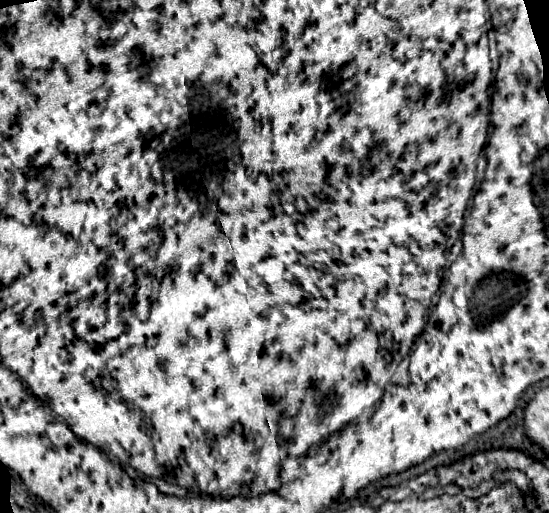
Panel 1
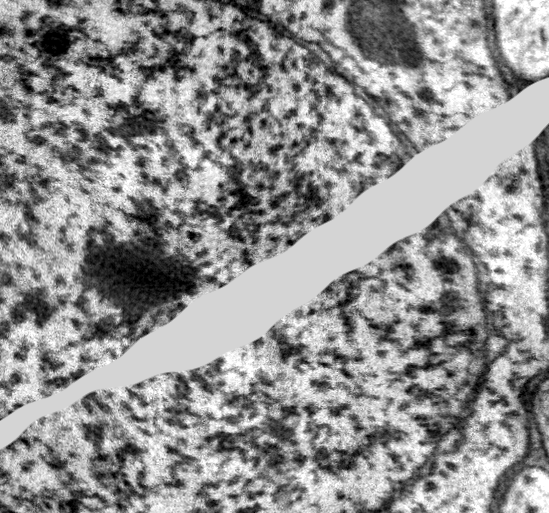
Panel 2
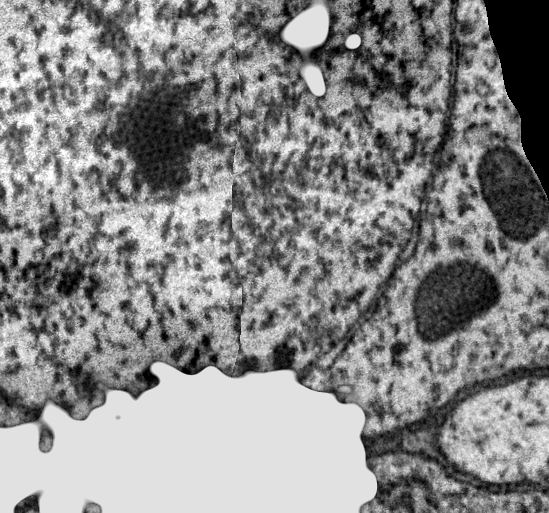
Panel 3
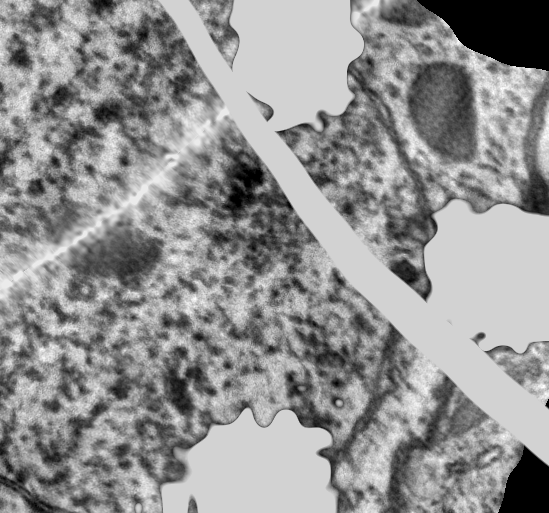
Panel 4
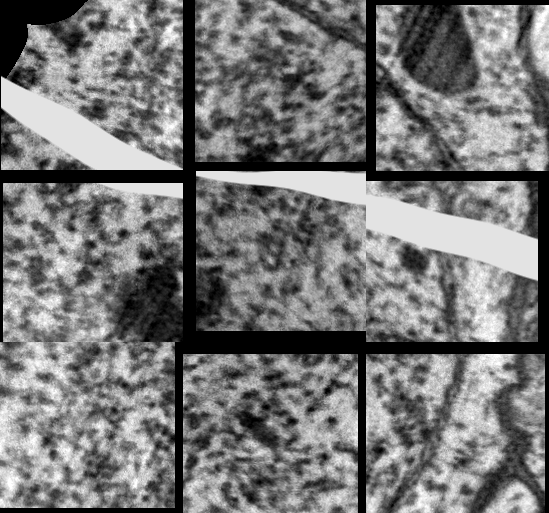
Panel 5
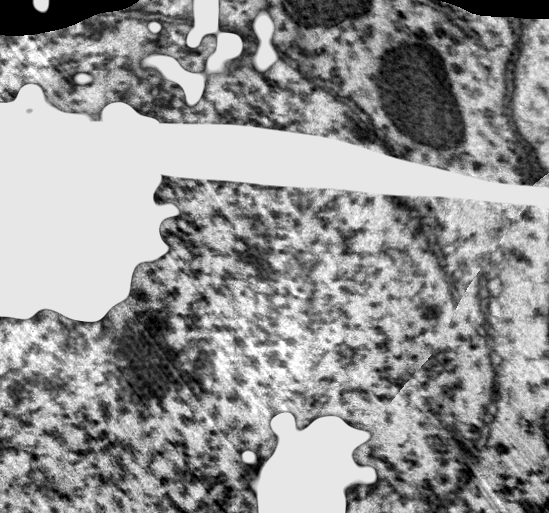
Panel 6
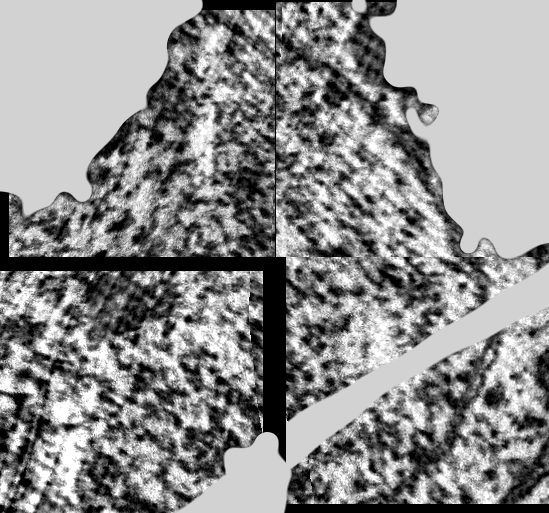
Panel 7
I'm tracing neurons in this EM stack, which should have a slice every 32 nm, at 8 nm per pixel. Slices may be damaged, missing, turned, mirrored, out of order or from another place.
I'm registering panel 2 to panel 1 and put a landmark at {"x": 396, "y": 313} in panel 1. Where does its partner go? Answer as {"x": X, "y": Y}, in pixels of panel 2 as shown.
{"x": 362, "y": 141}

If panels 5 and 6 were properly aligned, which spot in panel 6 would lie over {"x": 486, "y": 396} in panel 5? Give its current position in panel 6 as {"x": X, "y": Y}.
{"x": 527, "y": 416}

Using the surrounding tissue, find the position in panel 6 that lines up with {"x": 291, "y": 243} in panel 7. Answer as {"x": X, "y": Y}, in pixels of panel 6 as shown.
{"x": 313, "y": 350}

